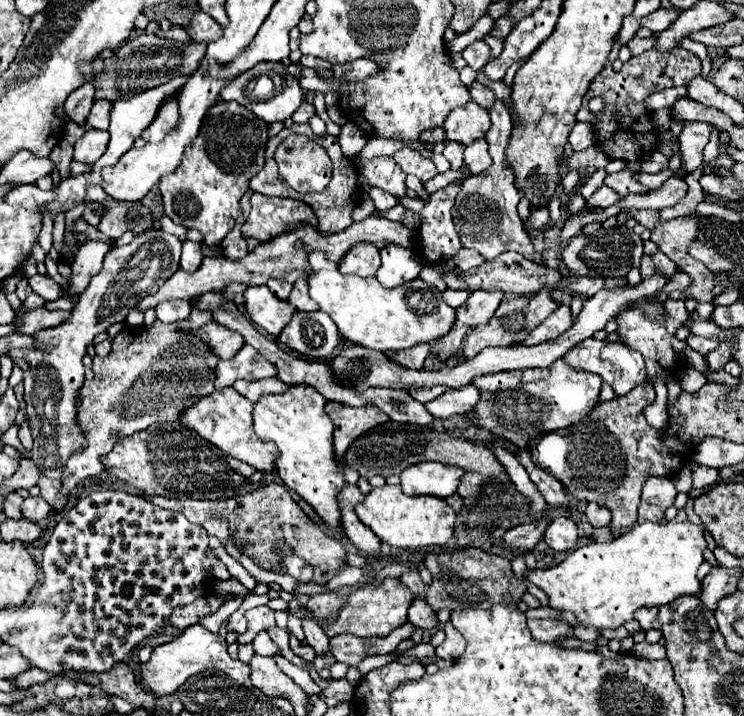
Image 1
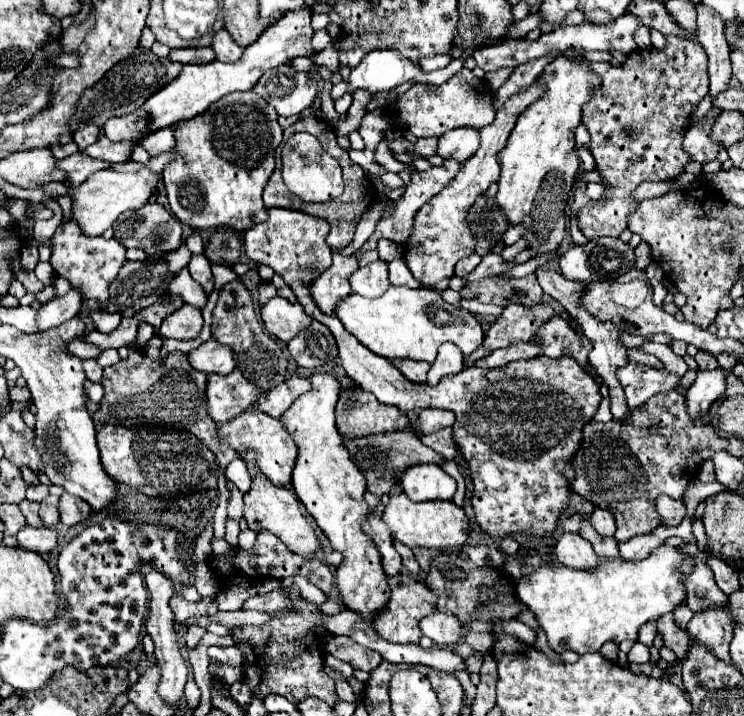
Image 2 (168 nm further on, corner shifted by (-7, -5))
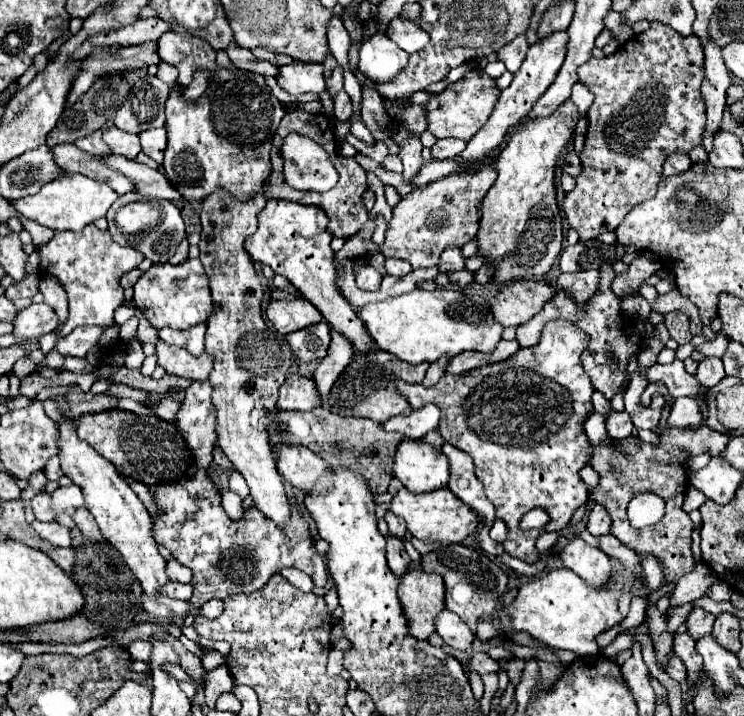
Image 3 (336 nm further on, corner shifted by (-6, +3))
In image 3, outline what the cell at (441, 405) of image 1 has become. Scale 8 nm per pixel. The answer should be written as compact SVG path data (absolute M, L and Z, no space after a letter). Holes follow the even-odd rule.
M428 404L420 410L414 410L408 416L392 416L382 424L384 430L388 432L400 432L406 438L420 440L426 432L434 430L440 420L440 410L434 404Z

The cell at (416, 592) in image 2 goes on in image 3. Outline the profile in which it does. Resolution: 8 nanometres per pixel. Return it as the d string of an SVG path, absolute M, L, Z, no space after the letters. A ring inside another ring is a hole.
M410 570L400 578L400 602L404 606L410 634L418 640L428 640L434 634L434 620L444 606L444 580L438 574Z

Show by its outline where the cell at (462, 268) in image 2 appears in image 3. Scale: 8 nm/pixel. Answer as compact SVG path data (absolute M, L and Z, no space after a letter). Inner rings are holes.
M446 248L446 252L442 252L440 262L436 266L440 272L452 272L452 270L464 270L464 258L460 248Z

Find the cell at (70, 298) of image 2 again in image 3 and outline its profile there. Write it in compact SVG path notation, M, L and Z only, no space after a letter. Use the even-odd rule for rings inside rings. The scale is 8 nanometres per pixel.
M30 304L24 310L18 310L14 318L14 336L18 338L40 338L52 332L58 324L58 316L50 310L48 304Z

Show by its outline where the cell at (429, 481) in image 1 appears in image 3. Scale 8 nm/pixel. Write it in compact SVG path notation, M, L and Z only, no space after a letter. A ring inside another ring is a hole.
M402 440L394 458L394 476L414 494L448 486L448 458L422 440Z

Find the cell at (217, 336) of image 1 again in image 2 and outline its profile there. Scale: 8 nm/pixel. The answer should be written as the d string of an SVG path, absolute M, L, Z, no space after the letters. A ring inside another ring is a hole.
M213 336L187 356L192 368L207 374L229 374L235 370L235 354L231 352L231 348L219 344Z

